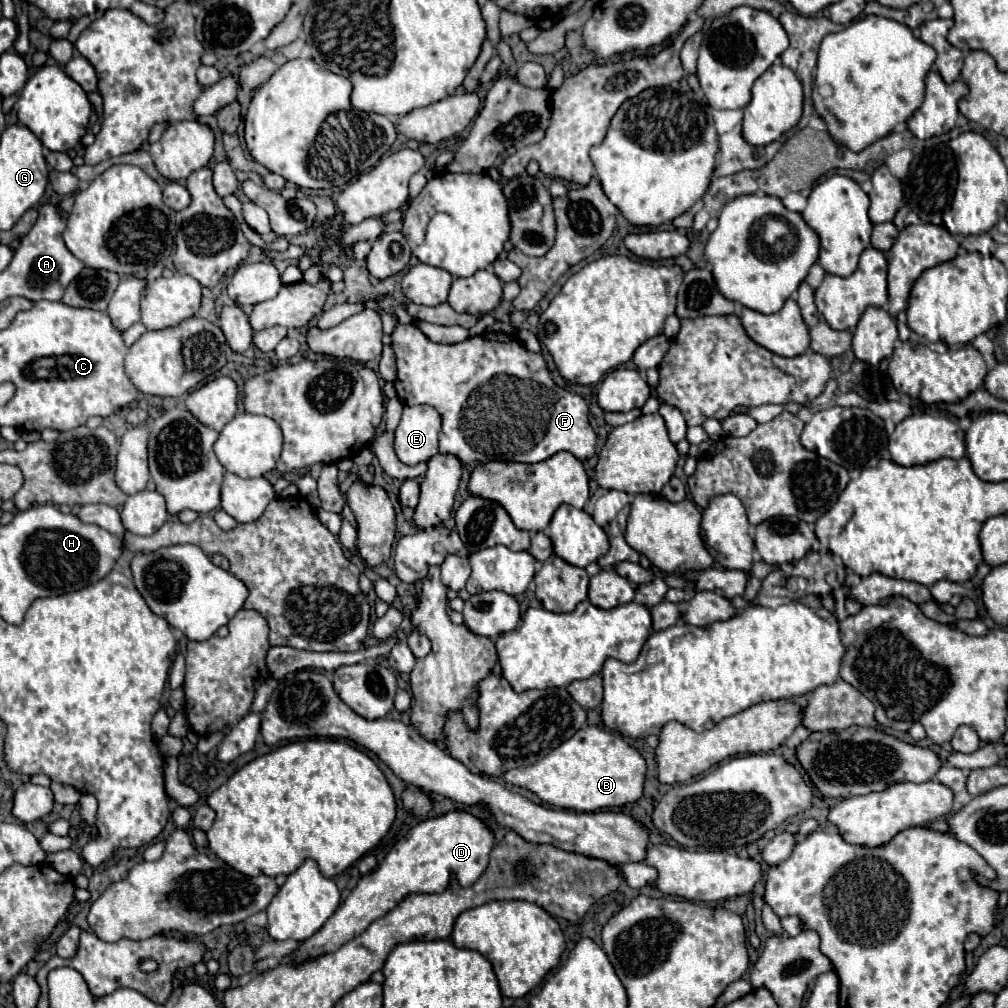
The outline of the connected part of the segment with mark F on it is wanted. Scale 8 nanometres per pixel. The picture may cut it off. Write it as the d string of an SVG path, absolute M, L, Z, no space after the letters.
M399 324L391 338L397 356L395 390L399 398L409 406L431 404L443 418L439 452L455 454L463 464L489 460L543 462L561 450L571 452L577 460L587 460L595 454L597 436L587 420L587 402L579 394L559 388L543 356L529 352L509 334L485 332L483 336L473 336L459 344L435 344L415 324Z

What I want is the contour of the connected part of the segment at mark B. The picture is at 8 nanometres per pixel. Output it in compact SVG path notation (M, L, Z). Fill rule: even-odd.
M583 726L575 736L559 744L535 764L511 768L503 778L513 786L531 790L551 806L575 812L599 812L603 808L625 806L641 798L645 760L621 736L599 726Z

